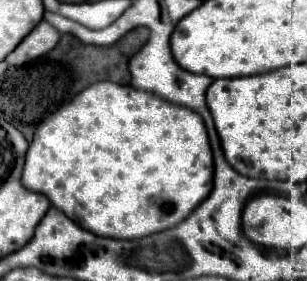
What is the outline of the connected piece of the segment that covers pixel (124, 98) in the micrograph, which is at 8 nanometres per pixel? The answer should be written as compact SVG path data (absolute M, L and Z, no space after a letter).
M103 80L103 82L95 82L95 84L87 86L69 104L61 106L57 112L53 112L53 116L49 116L43 124L39 124L39 128L35 130L33 142L27 150L27 156L25 156L23 184L25 184L25 188L47 196L51 200L51 204L59 212L65 212L65 216L69 216L69 220L73 220L77 226L81 226L97 236L133 240L133 238L157 234L161 230L177 226L197 204L201 204L209 196L211 186L213 186L213 156L211 156L211 146L209 146L205 124L203 124L201 116L197 116L197 112L177 106L177 104L171 104L171 102L165 102L157 96L151 96L149 92Z

